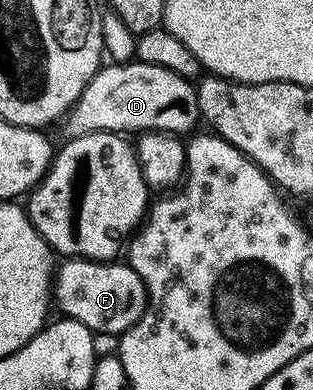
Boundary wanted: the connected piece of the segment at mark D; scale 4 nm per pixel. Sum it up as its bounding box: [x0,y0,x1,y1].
[62,62,200,136]

